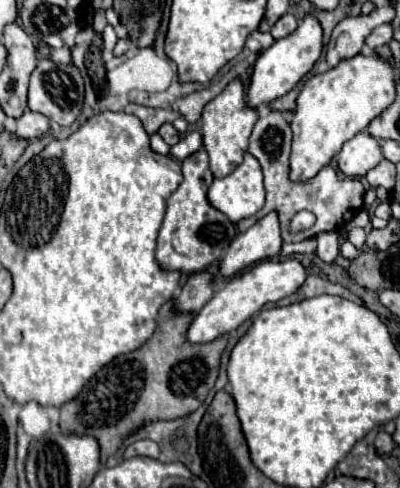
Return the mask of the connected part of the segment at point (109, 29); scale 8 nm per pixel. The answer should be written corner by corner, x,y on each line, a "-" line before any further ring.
106,25
104,31
102,31
102,37
104,37
104,49
106,49
106,53
112,53
114,45
116,45
116,41
118,41
114,27
112,27
112,25

